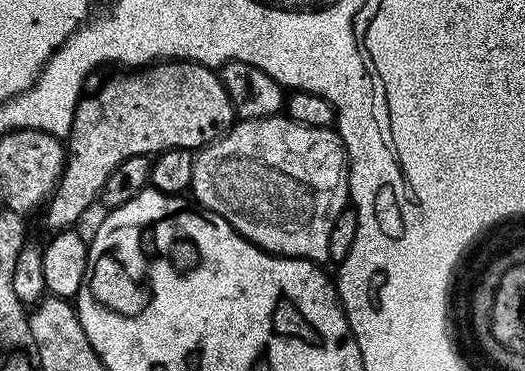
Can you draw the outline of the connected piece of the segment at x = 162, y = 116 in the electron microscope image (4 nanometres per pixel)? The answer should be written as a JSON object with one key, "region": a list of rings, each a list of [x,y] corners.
{"region":[[[159,60],[130,72],[119,72],[96,94],[89,94],[80,97],[75,105],[73,124],[65,135],[65,169],[59,177],[55,193],[45,206],[47,226],[51,232],[74,227],[75,221],[102,195],[103,186],[109,180],[109,172],[113,172],[117,164],[129,160],[129,156],[154,156],[173,148],[198,152],[210,142],[223,137],[237,121],[233,100],[229,100],[229,92],[225,92],[225,84],[221,84],[218,73],[199,62]]]}

